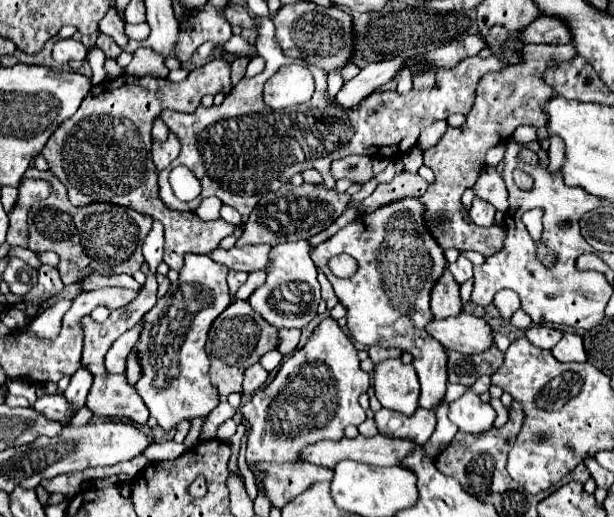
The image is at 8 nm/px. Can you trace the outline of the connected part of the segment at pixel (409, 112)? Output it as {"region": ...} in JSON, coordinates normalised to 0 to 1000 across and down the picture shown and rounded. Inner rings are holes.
{"region":[[[422,33],[415,91],[435,122],[432,137],[412,153],[393,153],[379,180],[373,180],[360,203],[324,207],[318,219],[288,219],[275,211],[262,219],[262,230],[295,277],[295,296],[279,315],[279,327],[288,319],[301,319],[331,354],[324,385],[298,393],[282,377],[282,366],[275,358],[279,327],[262,331],[259,381],[275,404],[318,408],[327,385],[350,377],[366,397],[383,400],[393,416],[406,416],[438,369],[451,369],[458,358],[471,354],[480,335],[493,335],[497,327],[516,327],[526,342],[526,358],[542,366],[546,346],[536,335],[539,311],[572,296],[630,308],[656,304],[679,277],[682,257],[695,242],[705,242],[708,234],[728,230],[741,219],[761,222],[770,211],[777,153],[783,153],[790,137],[819,137],[822,130],[829,130],[829,122],[816,122],[816,114],[809,110],[761,110],[741,133],[715,133],[715,164],[705,164],[702,172],[673,172],[663,184],[650,184],[647,176],[611,176],[588,203],[568,215],[552,211],[536,195],[533,145],[516,130],[503,130],[513,149],[513,180],[507,195],[461,215],[445,215],[428,199],[428,161],[458,126],[477,122],[474,110],[464,110],[458,103],[458,91],[448,83],[445,68],[445,41],[438,33]]]}

